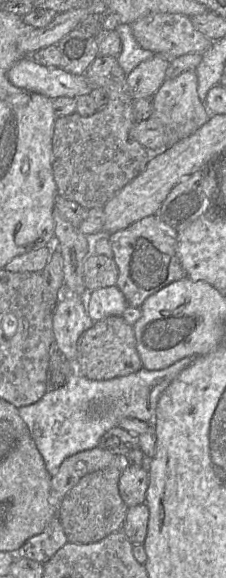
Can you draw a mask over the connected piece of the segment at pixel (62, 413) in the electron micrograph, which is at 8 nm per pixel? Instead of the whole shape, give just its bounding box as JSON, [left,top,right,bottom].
[18,357,197,476]

